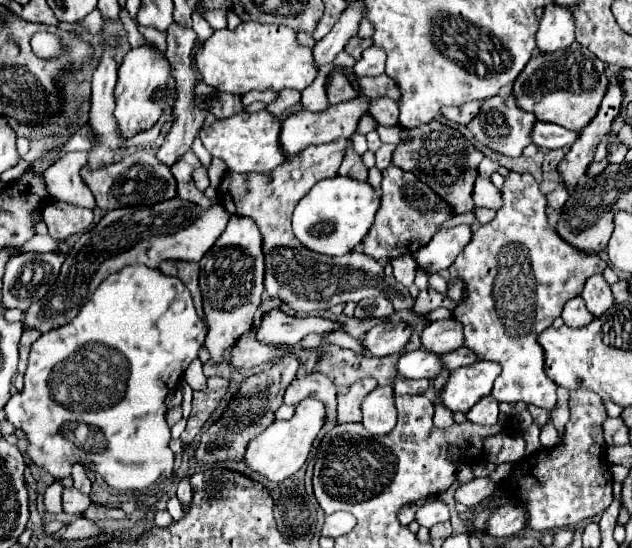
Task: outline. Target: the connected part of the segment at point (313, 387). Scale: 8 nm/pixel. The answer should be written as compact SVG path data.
M321 372L299 374L285 392L285 404L299 404L305 398L315 398L325 404L327 418L336 424L337 388Z

